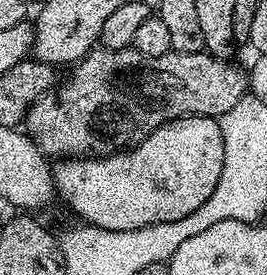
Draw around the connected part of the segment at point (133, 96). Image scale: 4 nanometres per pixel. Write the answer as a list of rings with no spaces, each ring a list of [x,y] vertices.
[[[94,47],[89,50],[86,57],[82,57],[68,70],[69,78],[65,82],[58,84],[56,87],[43,94],[35,104],[26,111],[23,122],[23,129],[27,136],[35,142],[37,148],[42,150],[46,156],[59,155],[61,159],[84,159],[87,157],[110,157],[113,153],[123,153],[133,148],[134,145],[143,143],[143,139],[147,139],[147,135],[154,133],[159,127],[163,127],[163,123],[171,123],[180,117],[216,117],[221,118],[227,111],[231,111],[231,107],[235,107],[235,103],[239,103],[239,99],[243,99],[251,89],[251,77],[248,72],[245,73],[234,62],[229,59],[213,57],[204,51],[199,53],[174,53],[167,55],[159,55],[158,57],[144,57],[135,52],[131,47],[127,49],[103,49]]]

